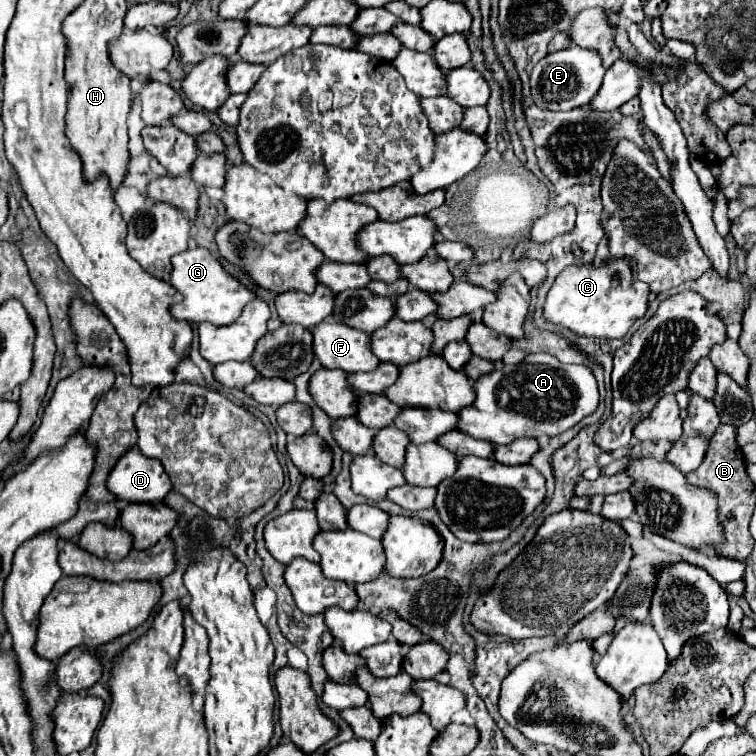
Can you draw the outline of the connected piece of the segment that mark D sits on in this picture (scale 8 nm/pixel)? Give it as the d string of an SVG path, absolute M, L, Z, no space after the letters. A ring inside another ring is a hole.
M128 449L112 467L106 487L116 499L130 503L154 503L162 501L172 489L162 463L156 459L144 459L140 451Z

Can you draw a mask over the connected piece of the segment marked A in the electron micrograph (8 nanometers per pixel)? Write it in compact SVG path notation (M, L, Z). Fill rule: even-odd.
M548 353L526 355L522 363L504 365L502 369L480 377L474 383L474 391L474 403L458 411L458 431L448 431L440 435L438 441L442 447L456 453L458 457L490 457L492 443L508 445L512 443L512 439L520 437L546 439L552 435L560 435L560 431L574 427L580 419L590 415L600 401L596 379L588 367L564 365Z

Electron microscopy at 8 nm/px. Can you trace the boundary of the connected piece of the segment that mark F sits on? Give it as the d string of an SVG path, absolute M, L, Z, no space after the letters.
M322 321L312 329L312 349L326 369L342 369L346 373L372 371L380 363L368 351L368 333L352 329L344 323Z

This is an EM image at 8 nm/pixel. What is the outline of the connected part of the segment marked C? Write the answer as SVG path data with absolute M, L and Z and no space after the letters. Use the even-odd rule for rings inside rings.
M610 259L602 265L566 267L554 281L544 303L544 319L584 337L622 339L636 319L648 309L648 285L632 283L632 273L624 259Z

